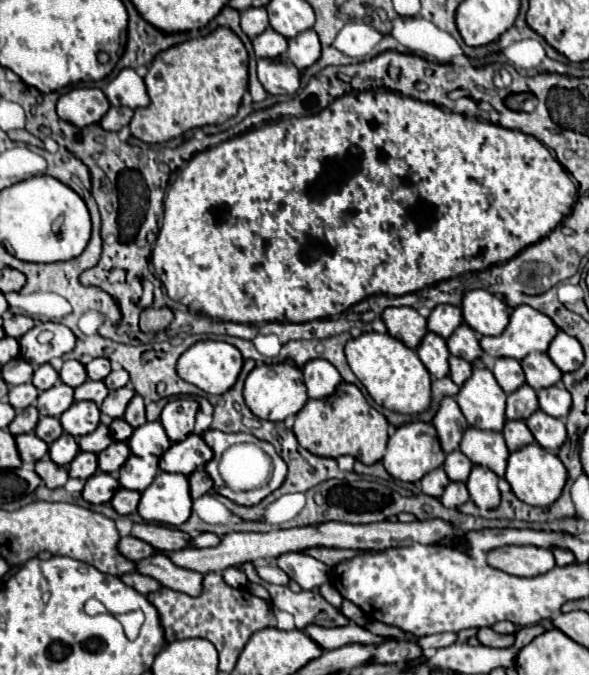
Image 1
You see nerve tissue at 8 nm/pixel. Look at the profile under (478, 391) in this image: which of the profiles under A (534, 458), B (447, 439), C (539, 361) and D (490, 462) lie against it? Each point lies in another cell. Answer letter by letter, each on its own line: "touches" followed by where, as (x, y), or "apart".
A: apart
B: touches (461, 411)
C: apart
D: touches (484, 429)

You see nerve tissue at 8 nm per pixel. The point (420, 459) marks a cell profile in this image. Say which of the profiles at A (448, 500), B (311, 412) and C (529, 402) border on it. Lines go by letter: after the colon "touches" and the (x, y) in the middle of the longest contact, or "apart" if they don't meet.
A: apart
B: touches (385, 448)
C: apart

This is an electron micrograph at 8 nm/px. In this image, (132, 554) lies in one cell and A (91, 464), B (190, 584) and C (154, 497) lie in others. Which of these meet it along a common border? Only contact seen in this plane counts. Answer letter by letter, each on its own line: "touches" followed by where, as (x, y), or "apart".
A: apart
B: touches (145, 557)
C: apart

